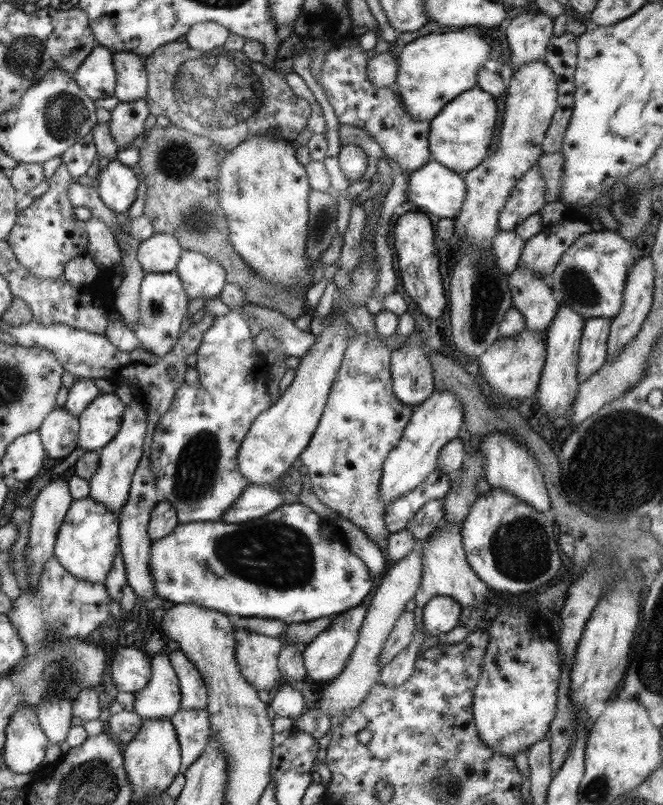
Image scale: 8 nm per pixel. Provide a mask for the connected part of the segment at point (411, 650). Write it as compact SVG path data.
M415 629L413 637L411 637L411 643L407 644L403 651L389 660L387 665L380 668L379 683L385 685L386 688L396 688L404 680L407 680L407 677L410 677L413 672L415 659L418 656L417 650L419 650L422 642L423 633L419 629Z

